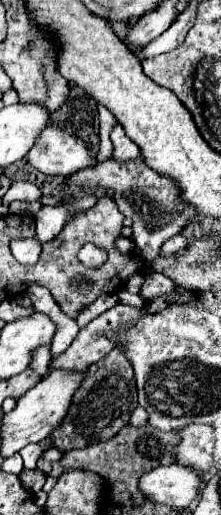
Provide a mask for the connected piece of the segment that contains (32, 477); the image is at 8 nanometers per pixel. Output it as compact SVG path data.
M35 468L35 470L23 470L23 472L19 474L19 478L21 478L23 486L25 486L31 494L37 494L37 492L43 488L43 484L45 484L47 474Z

